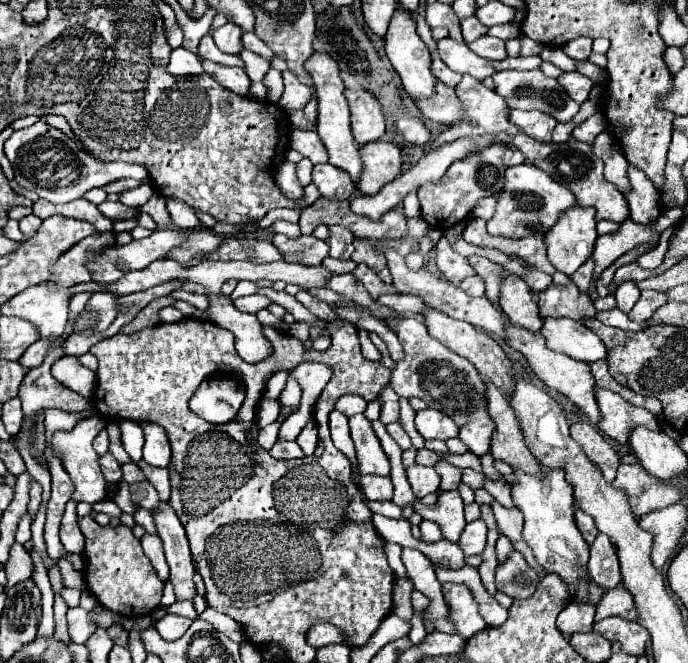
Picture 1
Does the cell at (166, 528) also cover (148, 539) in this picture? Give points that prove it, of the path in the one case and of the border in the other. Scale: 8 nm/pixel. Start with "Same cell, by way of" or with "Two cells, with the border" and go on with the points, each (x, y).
Two cells, with the border (157, 534), (159, 535), (159, 538), (161, 538), (161, 540), (163, 541), (165, 558), (167, 559), (167, 564), (169, 565), (170, 570), (169, 580)

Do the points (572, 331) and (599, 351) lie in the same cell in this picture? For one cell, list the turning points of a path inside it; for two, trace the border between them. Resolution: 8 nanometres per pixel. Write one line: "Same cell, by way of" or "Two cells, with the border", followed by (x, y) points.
Same cell, by way of (585, 343)

